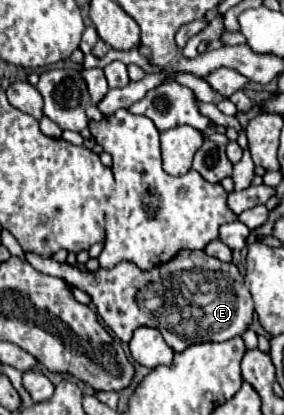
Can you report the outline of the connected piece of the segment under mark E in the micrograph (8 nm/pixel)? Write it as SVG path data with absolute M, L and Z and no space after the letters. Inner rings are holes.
M26 251L26 261L36 271L60 277L68 285L86 291L92 297L98 315L122 341L130 341L134 329L148 325L156 327L174 351L184 351L194 343L228 341L246 331L252 323L254 303L244 285L244 275L232 261L222 263L204 251L180 251L174 259L152 271L142 271L134 263L118 263L112 269L100 267L96 271L86 271L78 265L58 263L54 257L42 257L32 251ZM166 279L180 281L168 283Z

